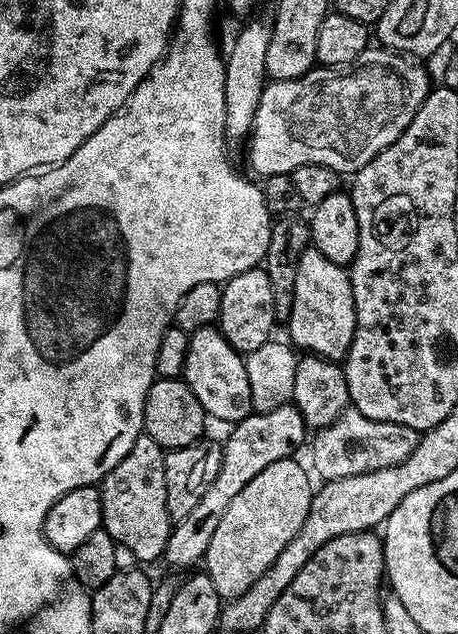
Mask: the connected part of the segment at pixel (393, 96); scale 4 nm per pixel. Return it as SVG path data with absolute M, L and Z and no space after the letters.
M368 48L347 66L323 66L310 70L296 80L267 81L260 96L260 108L256 108L254 127L250 129L250 166L261 176L290 174L300 164L324 164L337 170L339 175L353 175L368 160L388 148L408 128L416 108L424 104L432 81L426 75L421 61L397 50Z

